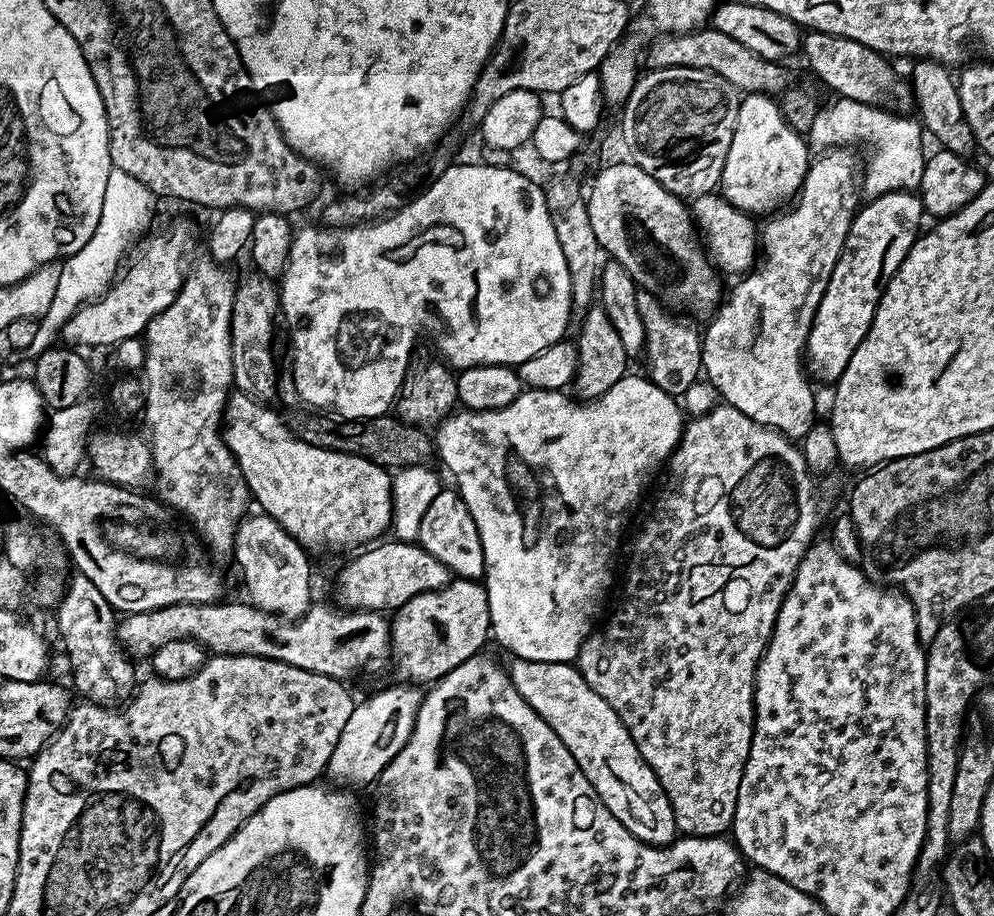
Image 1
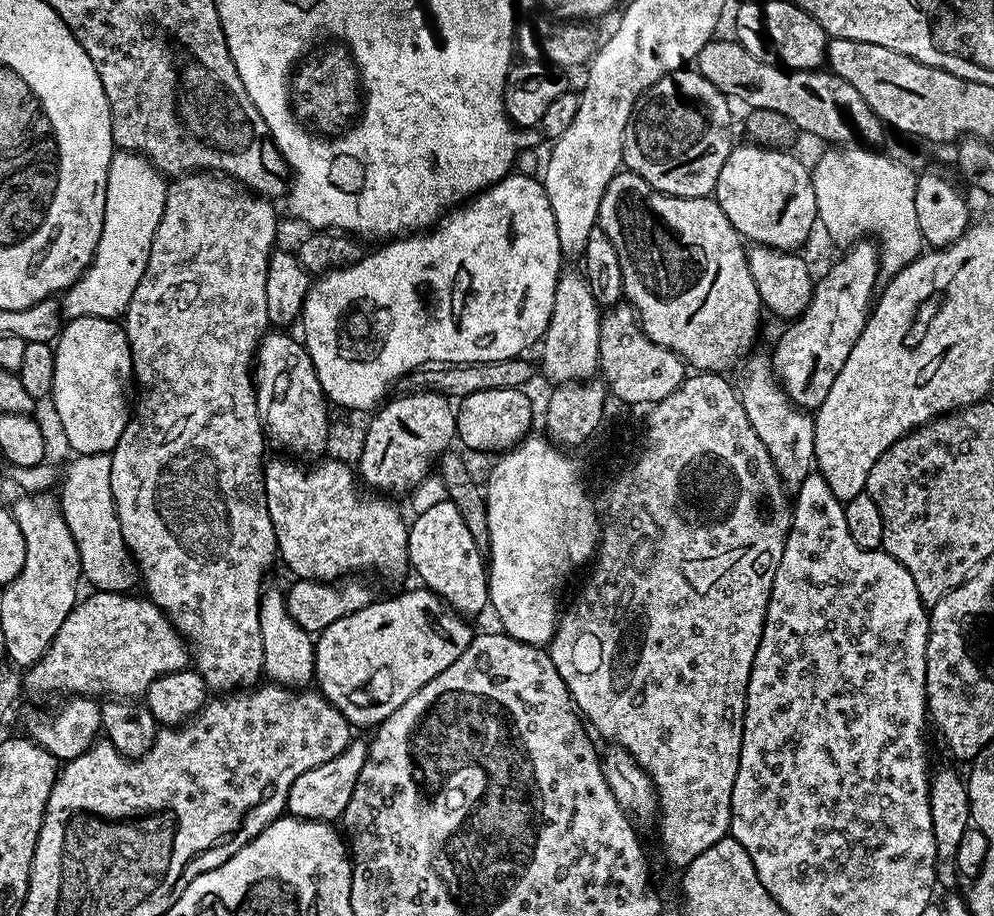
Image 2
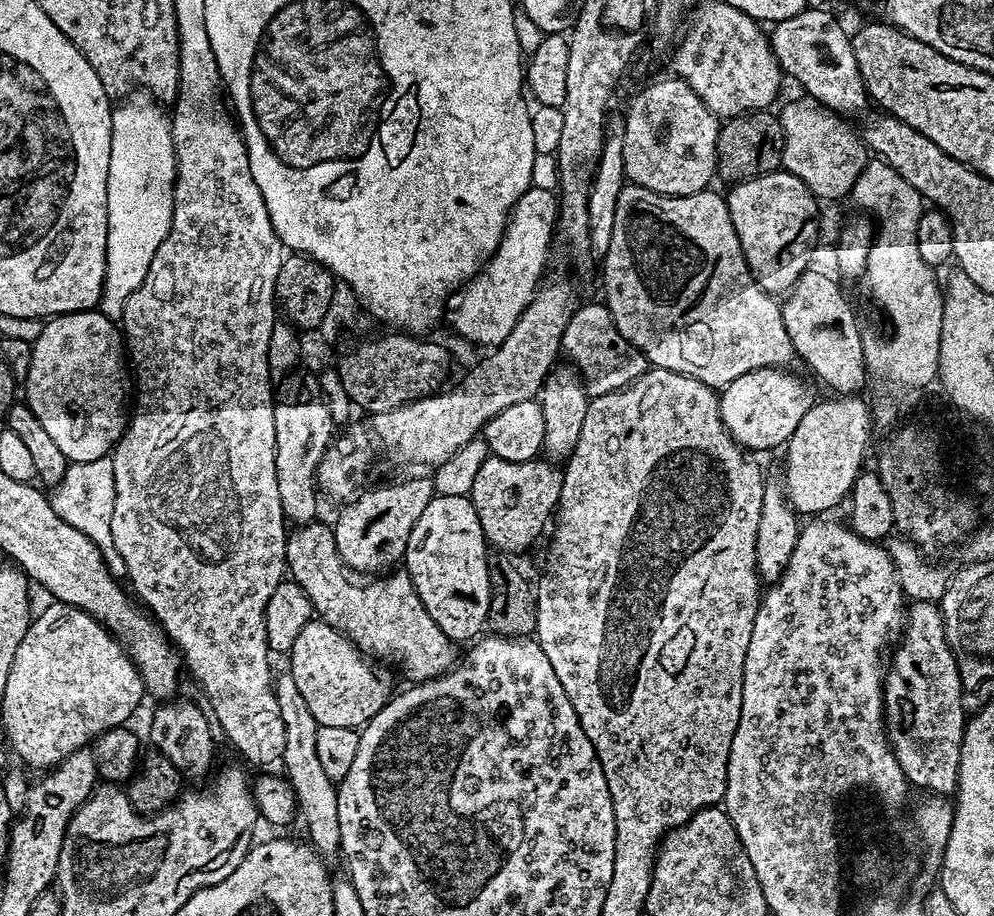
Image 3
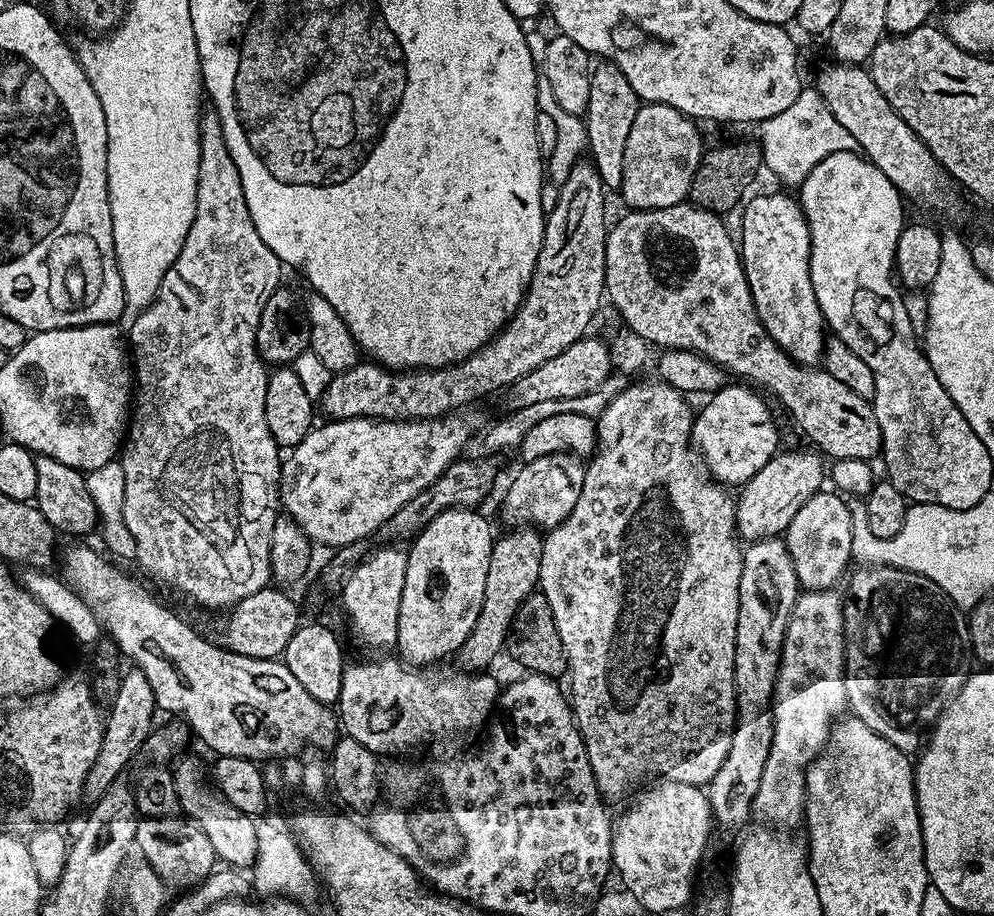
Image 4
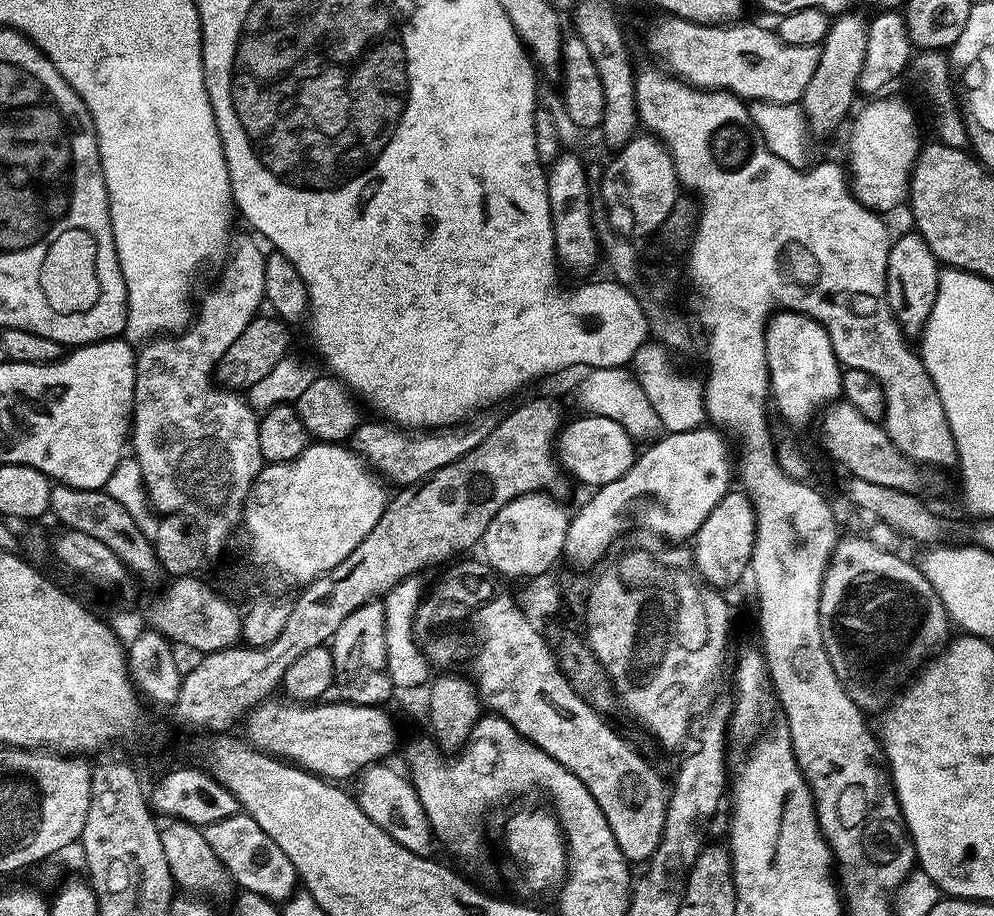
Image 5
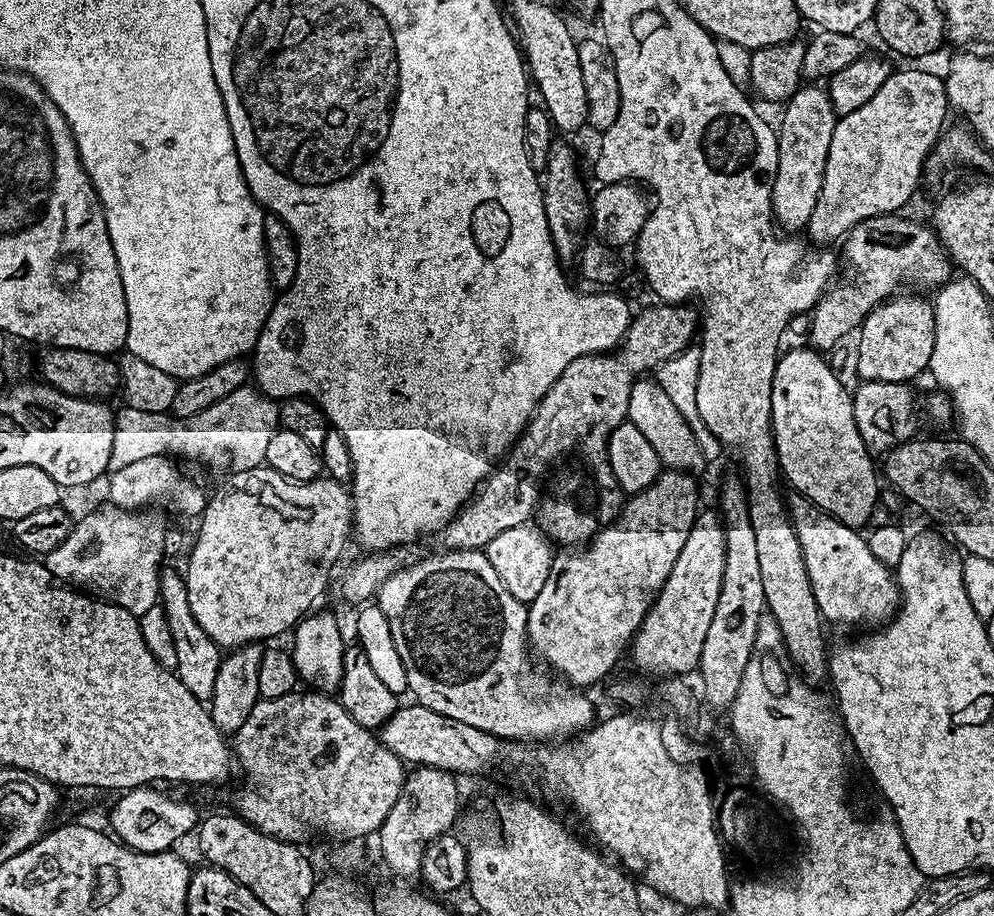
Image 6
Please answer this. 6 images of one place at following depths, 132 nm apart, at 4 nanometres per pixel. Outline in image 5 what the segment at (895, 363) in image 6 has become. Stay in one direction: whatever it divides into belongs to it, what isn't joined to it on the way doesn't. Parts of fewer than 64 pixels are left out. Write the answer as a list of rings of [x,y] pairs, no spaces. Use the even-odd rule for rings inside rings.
[[[909,230],[905,236],[897,235],[888,255],[888,301],[894,318],[904,329],[905,336],[916,338],[923,333],[930,310],[934,310],[934,298],[938,294],[938,282],[942,265],[926,246],[919,232]]]

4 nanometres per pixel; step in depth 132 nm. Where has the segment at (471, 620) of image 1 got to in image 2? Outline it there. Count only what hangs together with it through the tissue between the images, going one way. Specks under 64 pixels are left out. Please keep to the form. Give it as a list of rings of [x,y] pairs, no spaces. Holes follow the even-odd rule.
[[[415,587],[409,592],[400,592],[397,596],[390,597],[389,600],[373,599],[372,603],[367,604],[362,610],[358,610],[346,618],[338,618],[338,622],[330,622],[330,626],[326,626],[315,637],[315,687],[320,695],[325,696],[353,726],[359,726],[359,724],[379,726],[386,718],[390,718],[390,714],[394,714],[394,710],[398,710],[398,706],[402,706],[402,702],[406,702],[406,698],[414,698],[414,694],[418,694],[418,690],[422,690],[422,686],[426,686],[426,682],[430,682],[430,678],[438,678],[438,674],[442,674],[442,670],[446,670],[446,666],[456,662],[462,654],[462,650],[466,650],[466,646],[470,646],[474,635],[474,629],[468,625],[471,623],[428,588]]]

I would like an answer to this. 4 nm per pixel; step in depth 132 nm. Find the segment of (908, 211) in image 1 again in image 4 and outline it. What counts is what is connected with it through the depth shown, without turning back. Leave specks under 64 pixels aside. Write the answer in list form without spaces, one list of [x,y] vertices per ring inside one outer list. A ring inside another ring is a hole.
[[[732,382],[707,397],[708,405],[697,411],[692,423],[691,445],[698,453],[707,475],[721,486],[747,484],[766,462],[777,455],[780,432],[768,404],[759,391],[740,382]]]

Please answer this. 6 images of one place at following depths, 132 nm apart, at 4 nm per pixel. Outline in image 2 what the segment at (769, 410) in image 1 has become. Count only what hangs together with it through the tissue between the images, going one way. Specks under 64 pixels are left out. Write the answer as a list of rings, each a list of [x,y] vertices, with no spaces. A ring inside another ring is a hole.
[[[752,354],[743,361],[744,377],[738,380],[738,395],[746,414],[750,418],[750,426],[754,426],[754,434],[762,438],[762,446],[766,446],[766,454],[770,454],[770,462],[774,462],[776,473],[785,489],[795,490],[802,486],[808,476],[813,475],[816,455],[814,454],[814,426],[815,419],[807,411],[801,410],[793,404],[792,399],[780,387],[775,372],[772,371],[772,361],[767,355]]]

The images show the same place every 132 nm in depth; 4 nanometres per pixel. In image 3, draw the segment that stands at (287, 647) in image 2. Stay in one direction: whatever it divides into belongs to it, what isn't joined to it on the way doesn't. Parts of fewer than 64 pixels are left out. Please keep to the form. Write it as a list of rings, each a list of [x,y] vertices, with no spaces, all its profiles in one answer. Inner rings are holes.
[[[290,672],[275,677],[273,688],[278,698],[283,726],[286,731],[286,747],[283,750],[284,774],[296,794],[297,809],[308,827],[307,839],[321,857],[341,855],[340,830],[338,826],[337,785],[322,767],[317,750],[319,724],[310,713],[306,700]]]

